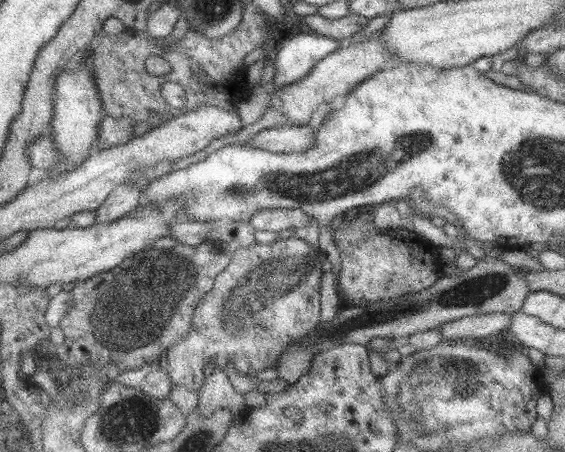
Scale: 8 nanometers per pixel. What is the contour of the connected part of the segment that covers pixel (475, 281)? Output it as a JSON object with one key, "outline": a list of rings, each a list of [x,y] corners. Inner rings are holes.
{"outline":[[[499,256],[495,257],[479,258],[467,271],[461,271],[457,276],[443,275],[427,288],[410,292],[397,300],[361,301],[351,308],[337,311],[331,320],[304,334],[300,340],[290,343],[290,347],[279,357],[276,366],[279,374],[277,378],[282,378],[289,390],[310,369],[315,353],[344,342],[368,344],[367,348],[370,348],[386,336],[407,338],[415,332],[425,332],[464,316],[491,312],[510,314],[519,311],[523,299],[531,290],[520,276],[519,268],[503,263]]]}

